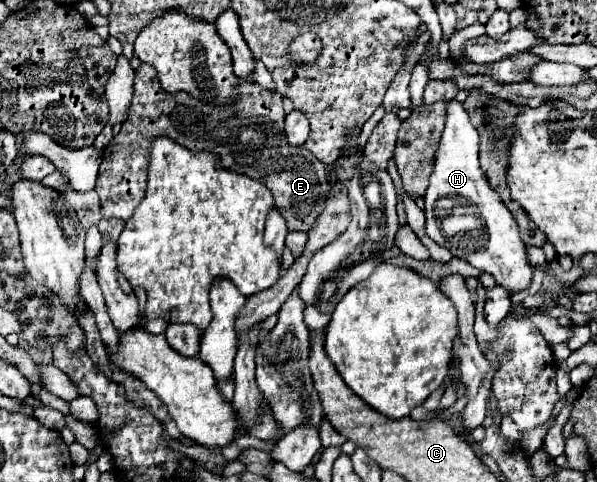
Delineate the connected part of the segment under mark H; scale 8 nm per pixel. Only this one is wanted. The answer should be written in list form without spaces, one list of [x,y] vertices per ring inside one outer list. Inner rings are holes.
[[[446,102],[446,128],[436,152],[434,172],[430,176],[430,186],[424,196],[426,202],[426,234],[440,246],[446,246],[456,258],[466,260],[474,268],[494,276],[506,292],[528,290],[534,274],[534,266],[528,260],[526,246],[520,240],[518,224],[512,218],[506,204],[490,188],[486,172],[478,162],[478,132],[472,126],[466,110],[460,102]],[[452,216],[474,216],[480,220],[480,232],[444,232],[442,224]]]

